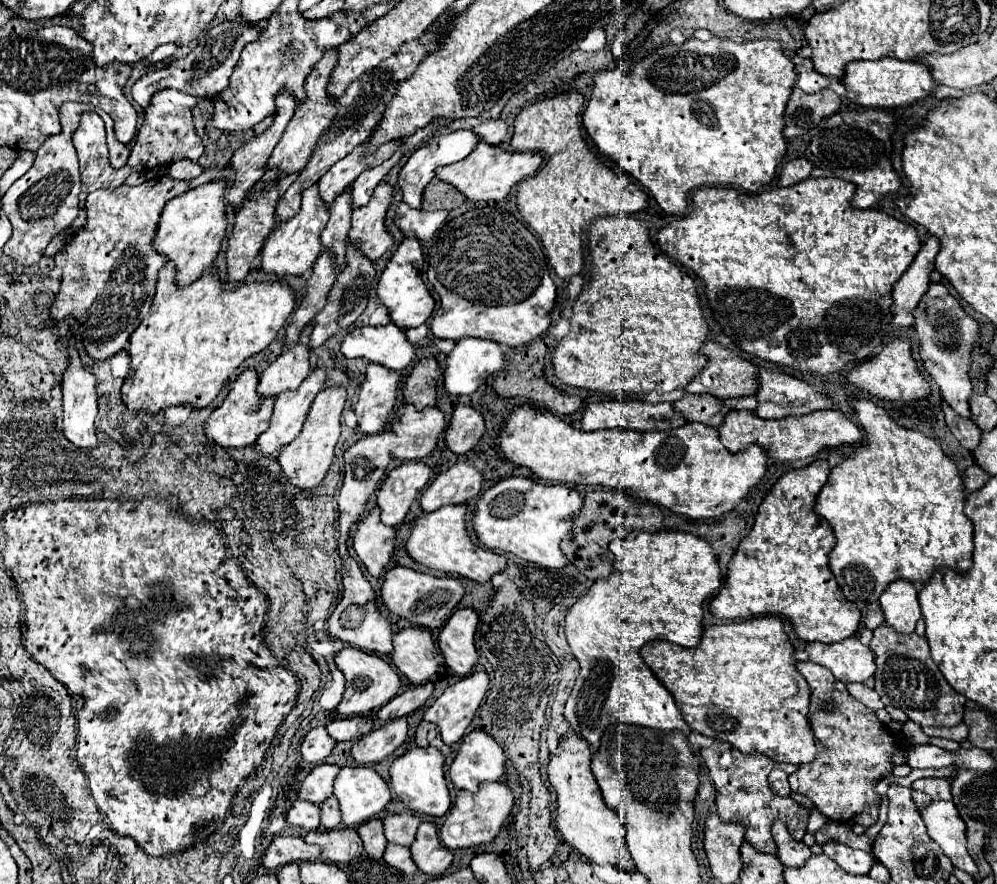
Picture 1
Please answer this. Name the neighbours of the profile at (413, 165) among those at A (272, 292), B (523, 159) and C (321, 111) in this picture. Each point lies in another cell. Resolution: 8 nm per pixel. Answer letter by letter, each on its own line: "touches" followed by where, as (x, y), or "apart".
A: apart
B: touches (455, 161)
C: apart

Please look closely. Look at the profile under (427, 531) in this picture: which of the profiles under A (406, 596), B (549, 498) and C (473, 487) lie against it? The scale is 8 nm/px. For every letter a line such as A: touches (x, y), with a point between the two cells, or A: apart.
A: touches (440, 574)
B: touches (491, 549)
C: touches (444, 505)

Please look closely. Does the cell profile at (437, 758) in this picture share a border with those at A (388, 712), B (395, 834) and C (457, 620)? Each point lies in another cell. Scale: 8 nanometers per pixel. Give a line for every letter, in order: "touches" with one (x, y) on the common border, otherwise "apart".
A: apart
B: touches (412, 811)
C: apart

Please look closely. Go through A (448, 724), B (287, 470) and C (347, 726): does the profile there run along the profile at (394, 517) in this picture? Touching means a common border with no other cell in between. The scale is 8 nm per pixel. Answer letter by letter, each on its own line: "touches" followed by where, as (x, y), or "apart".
A: apart
B: apart
C: apart

